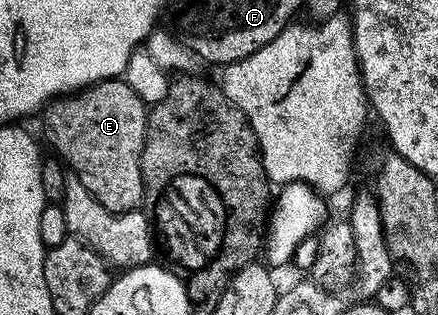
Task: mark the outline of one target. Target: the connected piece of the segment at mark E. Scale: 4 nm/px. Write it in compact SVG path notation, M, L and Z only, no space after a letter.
M125 78L103 79L92 87L77 93L59 97L41 112L42 131L46 139L58 150L58 155L71 167L73 174L106 207L111 209L134 209L144 199L144 176L140 156L146 140L147 104L126 83Z

